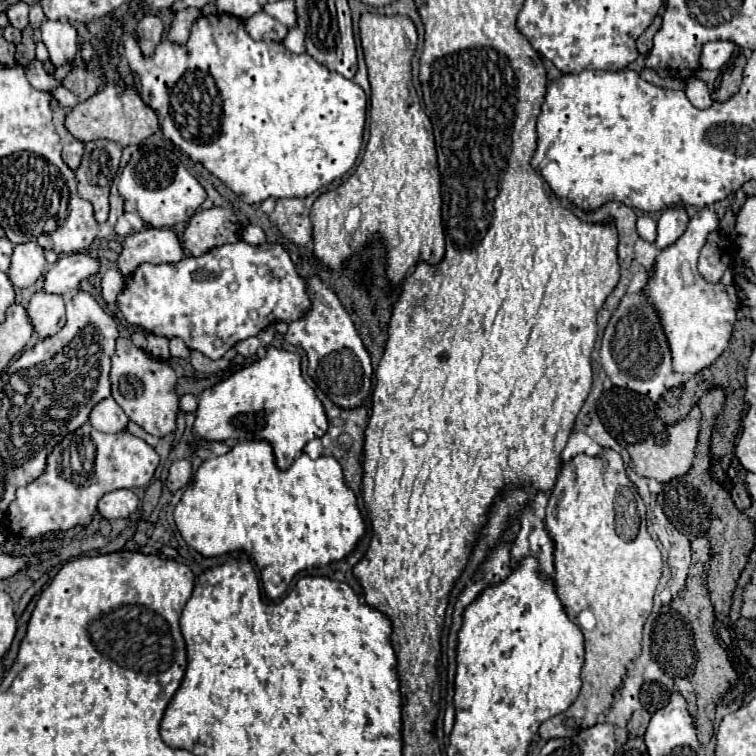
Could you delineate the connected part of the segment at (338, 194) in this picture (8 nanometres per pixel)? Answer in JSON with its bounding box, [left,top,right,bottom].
[310,14,444,284]

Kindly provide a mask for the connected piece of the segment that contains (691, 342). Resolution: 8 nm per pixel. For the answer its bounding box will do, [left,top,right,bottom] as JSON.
[642,208,738,374]

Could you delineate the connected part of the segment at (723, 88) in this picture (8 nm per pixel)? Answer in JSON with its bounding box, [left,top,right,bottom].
[712,54,746,102]

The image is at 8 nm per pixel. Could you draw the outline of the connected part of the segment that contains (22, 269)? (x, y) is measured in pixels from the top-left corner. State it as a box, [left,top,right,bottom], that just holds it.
[8,242,46,288]

